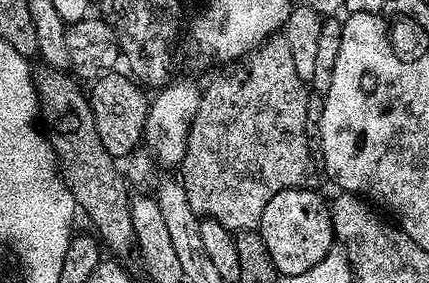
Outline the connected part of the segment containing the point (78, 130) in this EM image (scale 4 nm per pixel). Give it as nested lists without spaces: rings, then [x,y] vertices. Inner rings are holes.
[[[42,69],[34,75],[34,88],[38,94],[38,110],[44,134],[50,140],[50,147],[58,157],[58,170],[66,188],[72,193],[77,210],[90,218],[97,238],[104,244],[111,256],[122,257],[136,247],[136,236],[132,225],[130,204],[132,195],[126,192],[128,179],[118,172],[119,164],[104,149],[100,133],[96,133],[94,110],[85,90],[81,91],[79,80],[66,71]]]

